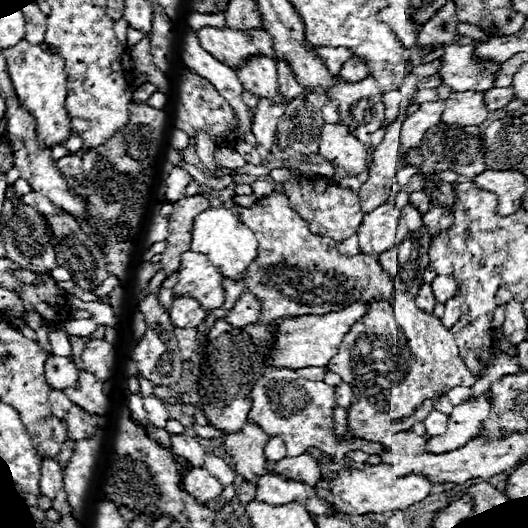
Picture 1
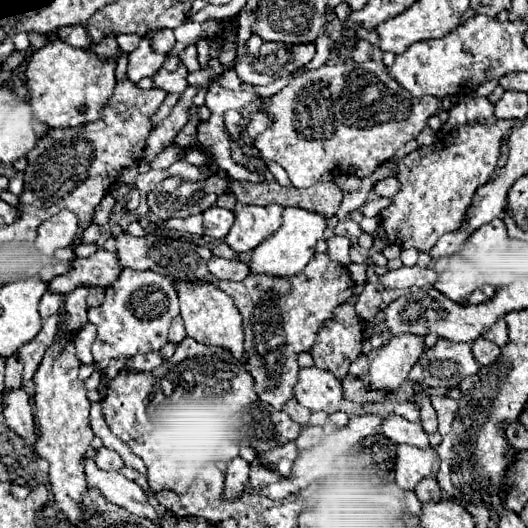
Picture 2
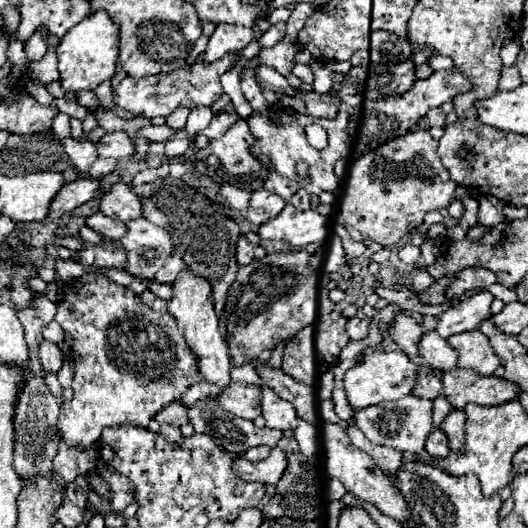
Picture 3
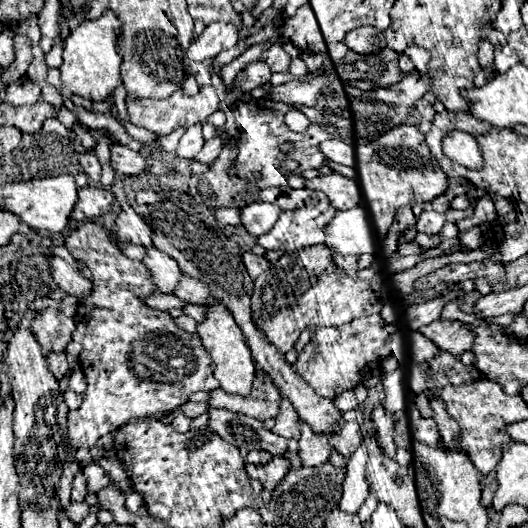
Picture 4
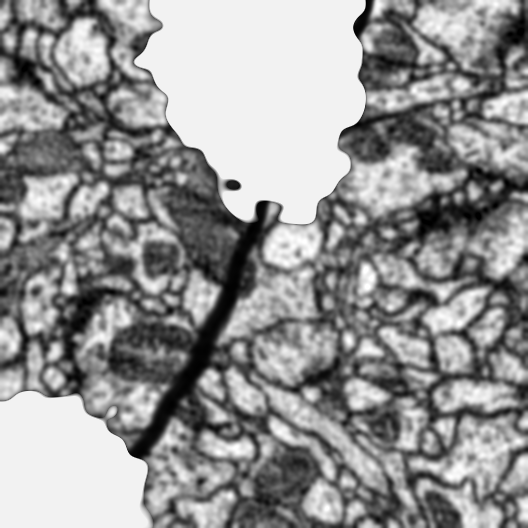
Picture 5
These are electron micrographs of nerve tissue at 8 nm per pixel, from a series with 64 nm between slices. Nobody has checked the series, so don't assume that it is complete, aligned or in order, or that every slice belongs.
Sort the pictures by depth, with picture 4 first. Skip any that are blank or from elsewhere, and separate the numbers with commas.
4, 3, 5, 1, 2

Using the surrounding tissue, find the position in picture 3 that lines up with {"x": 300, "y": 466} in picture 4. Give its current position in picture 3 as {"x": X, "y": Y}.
{"x": 303, "y": 456}

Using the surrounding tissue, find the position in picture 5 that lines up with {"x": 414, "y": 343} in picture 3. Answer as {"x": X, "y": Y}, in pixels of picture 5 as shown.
{"x": 407, "y": 348}

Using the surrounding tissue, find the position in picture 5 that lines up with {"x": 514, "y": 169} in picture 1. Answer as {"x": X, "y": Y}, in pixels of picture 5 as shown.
{"x": 230, "y": 522}

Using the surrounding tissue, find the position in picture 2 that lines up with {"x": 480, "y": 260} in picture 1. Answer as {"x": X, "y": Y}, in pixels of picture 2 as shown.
{"x": 259, "y": 504}

